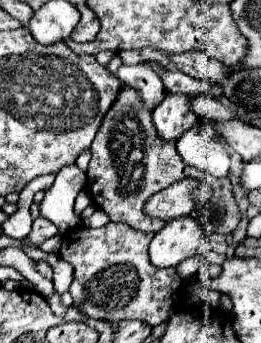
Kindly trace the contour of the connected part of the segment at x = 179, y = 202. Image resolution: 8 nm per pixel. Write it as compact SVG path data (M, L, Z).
M184 178L184 180L178 180L176 184L170 184L168 188L154 194L146 202L146 214L162 220L190 216L194 212L192 194L196 188L200 188L200 182L194 178Z

